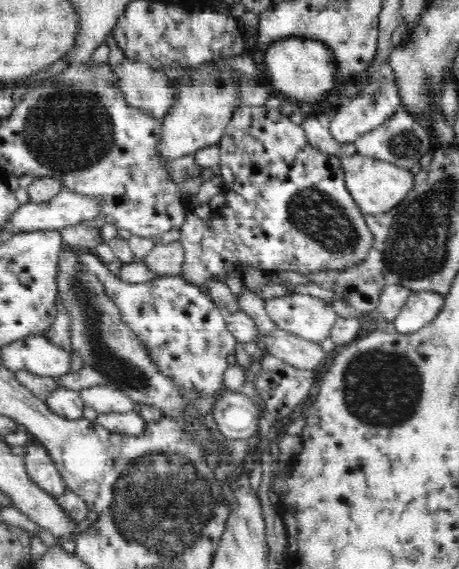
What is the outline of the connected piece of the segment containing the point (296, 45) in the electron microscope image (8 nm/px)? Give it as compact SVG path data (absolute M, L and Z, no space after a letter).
M295 38L261 45L265 50L262 62L268 74L267 88L273 94L287 100L297 102L303 99L303 102L307 102L319 99L333 89L335 77L339 73L338 62L335 61L334 52L322 42Z

